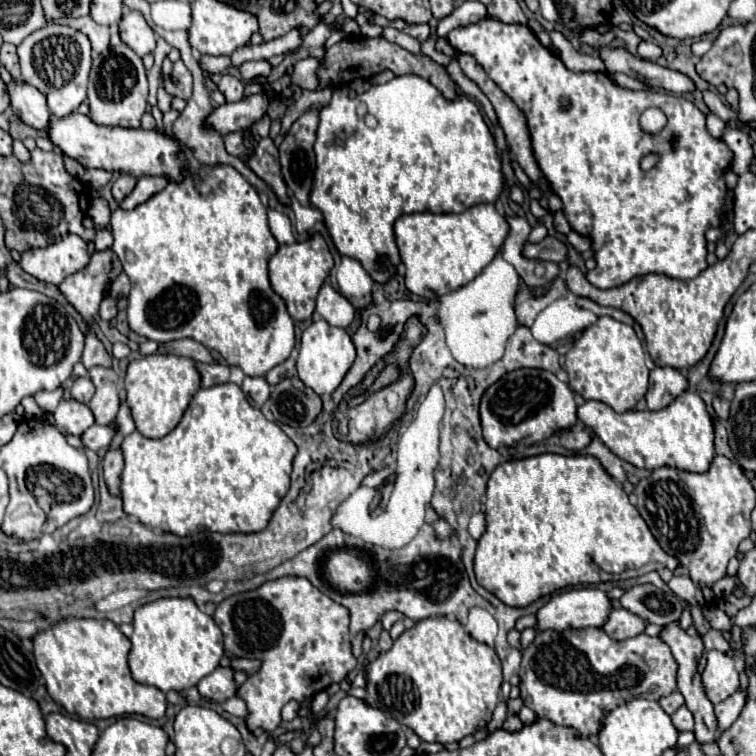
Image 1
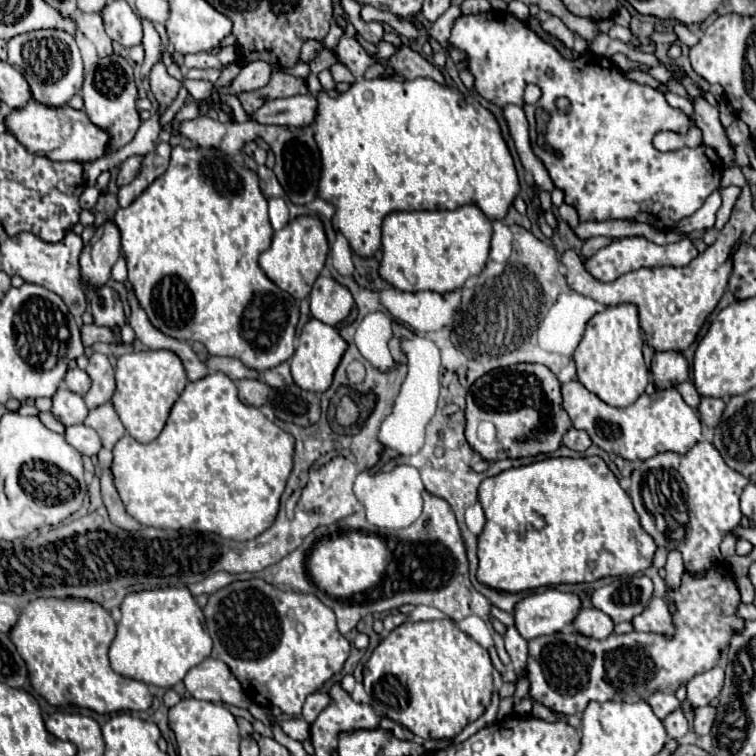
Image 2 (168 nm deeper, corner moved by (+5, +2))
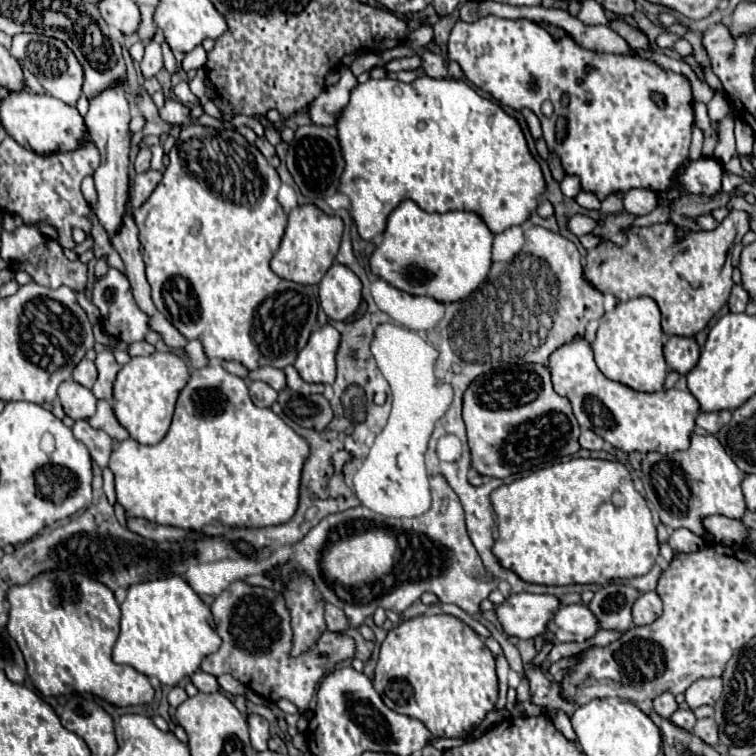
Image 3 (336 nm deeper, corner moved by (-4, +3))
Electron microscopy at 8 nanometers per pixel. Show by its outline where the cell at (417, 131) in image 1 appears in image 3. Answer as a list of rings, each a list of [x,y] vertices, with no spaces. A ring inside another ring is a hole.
[[[418,77],[412,83],[402,83],[396,79],[368,79],[366,83],[360,83],[352,95],[350,95],[350,103],[344,107],[342,115],[336,121],[336,133],[338,133],[338,143],[342,145],[342,155],[344,155],[344,171],[340,177],[340,193],[344,193],[350,203],[350,215],[358,227],[358,233],[364,241],[374,241],[378,235],[384,233],[386,229],[386,221],[388,215],[404,201],[404,199],[412,199],[420,209],[424,211],[432,211],[432,213],[446,213],[446,211],[476,211],[486,225],[494,231],[494,233],[502,233],[504,229],[512,227],[512,225],[522,225],[528,215],[536,209],[538,197],[544,191],[544,177],[540,171],[540,165],[534,161],[534,157],[528,151],[524,133],[518,125],[516,119],[512,119],[510,115],[506,115],[502,111],[500,105],[492,103],[490,99],[480,97],[466,81],[458,81],[458,79],[432,79],[432,77]]]

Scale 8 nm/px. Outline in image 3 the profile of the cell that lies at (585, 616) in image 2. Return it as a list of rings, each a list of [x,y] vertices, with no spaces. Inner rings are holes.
[[[562,605],[554,615],[552,631],[560,643],[584,643],[584,639],[592,639],[600,629],[588,605]]]

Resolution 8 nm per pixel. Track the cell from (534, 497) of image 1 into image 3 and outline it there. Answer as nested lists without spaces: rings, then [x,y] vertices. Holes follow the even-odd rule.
[[[573,457],[500,485],[490,497],[498,521],[498,539],[492,553],[504,569],[514,571],[522,581],[538,585],[604,585],[614,579],[646,575],[656,565],[660,545],[652,513],[646,499],[634,489],[628,469],[618,461]]]

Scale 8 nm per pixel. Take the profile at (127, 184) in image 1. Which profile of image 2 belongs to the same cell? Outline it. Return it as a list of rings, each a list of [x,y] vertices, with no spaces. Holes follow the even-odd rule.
[[[131,156],[131,158],[127,158],[127,160],[121,164],[121,170],[119,170],[119,176],[117,176],[117,186],[129,184],[129,182],[139,174],[141,162],[143,162],[141,156]]]

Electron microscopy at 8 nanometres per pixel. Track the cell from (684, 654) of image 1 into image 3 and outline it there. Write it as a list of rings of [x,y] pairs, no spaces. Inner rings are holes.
[[[656,591],[642,593],[632,609],[634,625],[650,625],[658,619],[660,613],[662,613],[662,599],[658,597],[658,593]]]

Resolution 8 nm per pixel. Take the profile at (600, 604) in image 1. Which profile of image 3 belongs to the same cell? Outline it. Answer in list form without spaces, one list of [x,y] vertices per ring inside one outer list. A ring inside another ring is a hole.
[[[518,593],[510,595],[500,607],[496,607],[496,613],[506,635],[534,639],[548,631],[560,605],[560,599],[554,595]]]

